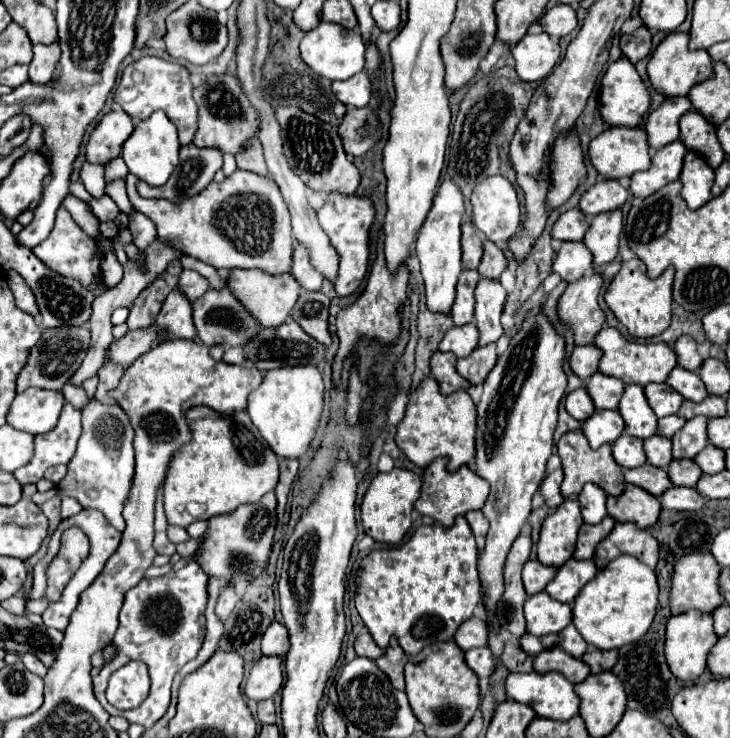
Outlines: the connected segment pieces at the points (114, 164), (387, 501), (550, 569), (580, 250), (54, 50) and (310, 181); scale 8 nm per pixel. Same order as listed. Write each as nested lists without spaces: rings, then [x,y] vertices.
[[[114,158],[106,164],[106,180],[116,180],[116,178],[124,178],[128,174],[126,164],[122,158]]]
[[[394,468],[388,474],[376,474],[360,506],[362,526],[366,534],[370,534],[378,542],[388,542],[388,544],[400,542],[402,536],[412,526],[412,510],[416,500],[420,498],[420,488],[422,488],[422,478],[412,470]]]
[[[528,560],[524,564],[524,572],[522,572],[522,580],[524,580],[524,588],[528,592],[528,596],[538,594],[546,588],[546,584],[556,576],[554,566],[544,566],[538,560]]]
[[[562,242],[562,248],[556,254],[556,262],[552,266],[554,272],[562,276],[566,282],[576,282],[584,274],[592,270],[594,258],[584,242]]]
[[[58,42],[44,46],[36,44],[34,46],[34,58],[30,62],[30,82],[44,86],[46,82],[52,80],[56,64],[60,60],[60,46]]]
[[[278,106],[276,120],[284,132],[284,156],[292,164],[292,170],[312,188],[318,192],[344,192],[352,194],[360,184],[360,172],[346,156],[338,130],[318,120],[314,114],[306,114],[302,108],[296,106]]]

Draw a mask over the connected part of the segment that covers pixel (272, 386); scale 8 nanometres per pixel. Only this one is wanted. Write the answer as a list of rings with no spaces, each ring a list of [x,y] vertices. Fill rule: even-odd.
[[[312,366],[270,370],[264,376],[264,382],[248,396],[248,414],[254,426],[260,430],[262,438],[268,442],[268,446],[278,458],[300,458],[306,454],[306,450],[310,448],[310,442],[316,436],[322,408],[324,408],[324,382],[318,368],[312,368]]]

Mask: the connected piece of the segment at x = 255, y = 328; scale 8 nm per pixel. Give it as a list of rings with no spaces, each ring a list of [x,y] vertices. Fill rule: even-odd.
[[[222,288],[222,290],[212,290],[206,292],[200,300],[192,302],[194,308],[194,326],[198,332],[198,338],[206,344],[206,346],[218,346],[218,344],[226,344],[226,346],[242,346],[256,340],[260,334],[260,322],[246,310],[246,306],[230,292],[230,288]]]

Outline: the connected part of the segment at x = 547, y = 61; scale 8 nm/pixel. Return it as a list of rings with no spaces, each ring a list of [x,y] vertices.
[[[546,32],[542,34],[526,34],[514,48],[512,54],[516,58],[516,72],[524,82],[544,80],[560,60],[558,40],[550,38]]]

